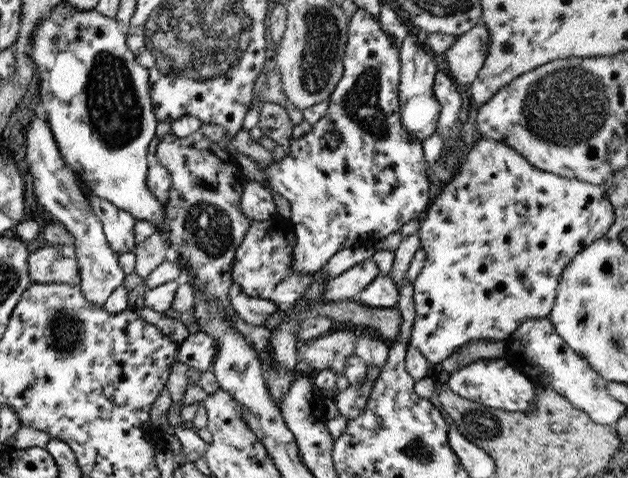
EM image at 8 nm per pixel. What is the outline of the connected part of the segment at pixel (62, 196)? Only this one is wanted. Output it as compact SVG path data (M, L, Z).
M40 110L32 111L32 118L26 127L24 161L32 177L32 193L37 205L50 215L55 223L64 225L72 237L78 281L76 282L83 299L90 305L102 308L108 297L123 283L123 272L118 265L117 253L112 252L102 231L102 222L96 218L90 200L86 198L78 177L64 163L59 149Z

